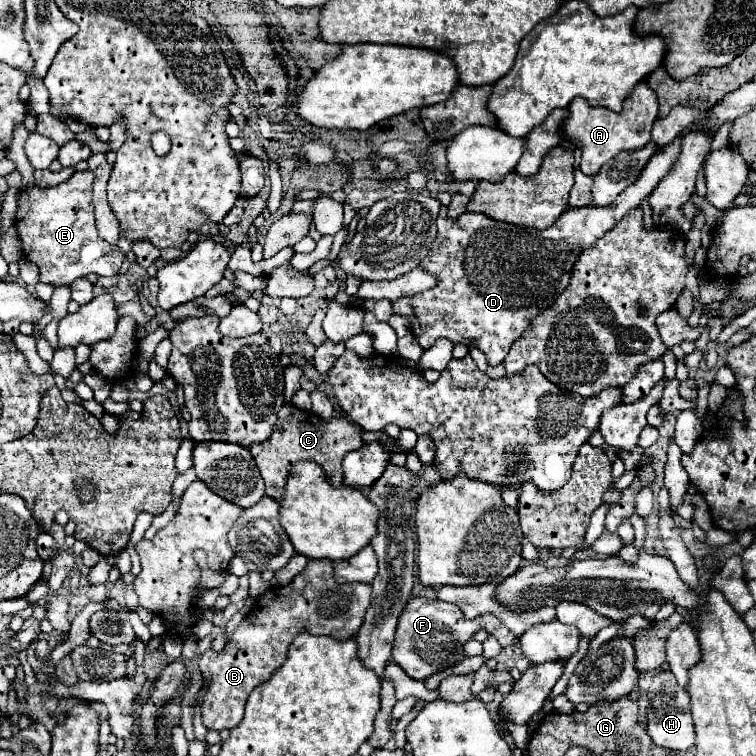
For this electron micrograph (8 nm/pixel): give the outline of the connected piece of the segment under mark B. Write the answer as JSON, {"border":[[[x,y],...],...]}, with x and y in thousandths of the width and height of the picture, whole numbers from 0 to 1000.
{"border":[[[410,739],[402,758],[389,763],[378,776],[357,776],[339,792],[333,808],[312,829],[302,853],[288,864],[275,858],[265,869],[262,882],[275,906],[265,940],[267,959],[283,967],[315,962],[328,919],[354,901],[378,874],[381,856],[394,837],[407,835],[413,840],[434,840],[442,845],[468,843],[481,821],[489,784],[492,774],[487,771],[444,771],[434,739]]]}

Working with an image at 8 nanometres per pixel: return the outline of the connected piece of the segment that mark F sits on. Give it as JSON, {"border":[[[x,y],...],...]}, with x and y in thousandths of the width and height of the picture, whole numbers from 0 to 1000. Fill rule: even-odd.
{"border":[[[545,790],[526,821],[519,872],[534,885],[540,896],[561,901],[574,890],[608,877],[614,872],[614,853],[627,845],[627,837],[632,837],[635,832],[640,832],[638,816],[616,819],[611,808],[598,798]]]}

